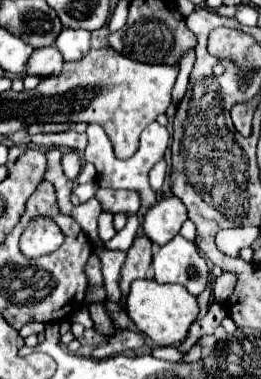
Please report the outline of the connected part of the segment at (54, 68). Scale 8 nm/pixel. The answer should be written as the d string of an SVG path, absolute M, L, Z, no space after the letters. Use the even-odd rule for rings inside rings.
M48 46L48 48L36 48L28 62L26 62L26 74L32 74L32 76L40 76L40 78L46 78L46 76L56 76L60 74L62 70L62 54L54 48L54 46Z

